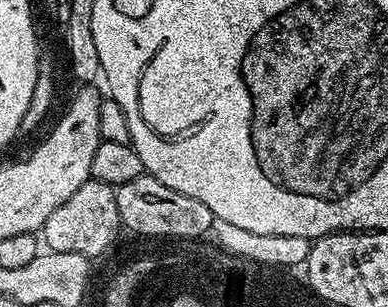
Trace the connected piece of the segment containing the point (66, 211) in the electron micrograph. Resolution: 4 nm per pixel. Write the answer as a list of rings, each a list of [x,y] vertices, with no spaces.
[[[90,177],[86,183],[79,185],[79,189],[75,189],[75,193],[71,193],[71,197],[67,197],[67,201],[63,201],[63,205],[59,205],[59,209],[55,209],[55,213],[51,213],[51,217],[47,217],[43,243],[50,251],[94,257],[103,254],[112,245],[117,231],[121,230],[116,190]]]

